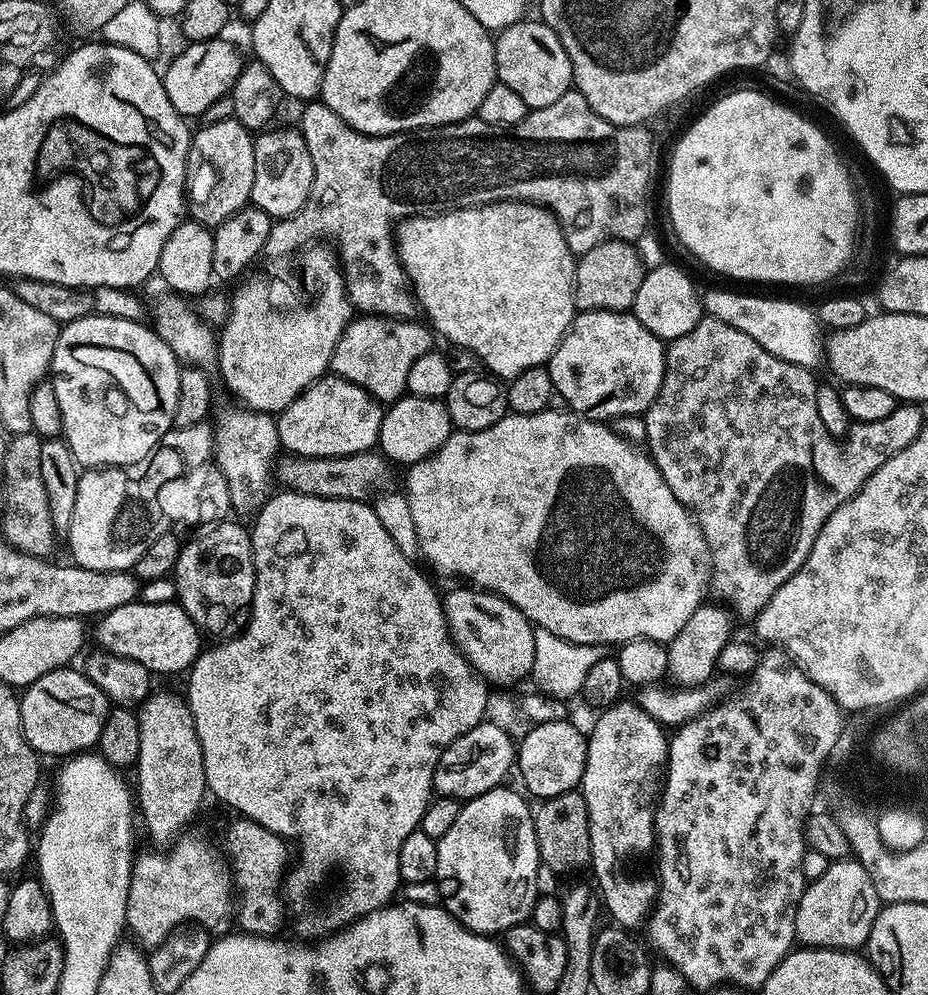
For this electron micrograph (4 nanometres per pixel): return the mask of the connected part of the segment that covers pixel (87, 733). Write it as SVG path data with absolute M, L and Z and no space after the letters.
M65 666L50 674L42 674L20 696L20 725L26 742L41 757L60 756L68 758L73 754L92 750L100 743L102 726L110 711L110 702L90 682L83 671Z

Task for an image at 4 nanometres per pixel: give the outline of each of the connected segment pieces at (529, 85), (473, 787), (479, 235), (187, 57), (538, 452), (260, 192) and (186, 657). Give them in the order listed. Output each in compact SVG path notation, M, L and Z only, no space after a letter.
M525 18L508 28L499 29L495 42L496 79L510 86L510 90L526 102L529 110L558 102L558 98L573 87L570 54L566 54L566 46L562 46L558 34L554 34L543 20Z
M485 722L474 726L474 730L466 730L466 734L459 736L449 748L442 754L438 766L434 770L433 789L439 795L449 796L461 802L467 802L486 794L490 790L501 787L508 776L508 771L513 771L516 764L517 745L514 743L512 736L509 735L505 725Z
M499 200L497 204L484 204L480 208L457 208L451 212L431 216L414 216L411 220L400 221L394 232L394 247L400 262L404 265L405 274L411 280L411 288L415 292L419 307L423 311L424 308L428 311L427 323L439 335L441 332L450 343L457 344L458 347L465 348L468 352L473 352L489 368L485 369L501 381L512 380L518 374L522 374L522 370L547 365L548 359L568 333L572 319L578 314L574 287L577 257L570 250L570 246L566 246L566 238L562 234L556 217L539 204L525 204L522 200Z
M227 39L197 40L189 43L168 64L168 69L163 69L162 79L166 98L170 98L170 106L178 110L178 114L185 118L203 117L206 106L218 102L218 98L229 95L238 78L242 67L242 59L236 53L232 44L227 44Z
M549 410L539 412L538 414L526 414L518 416L515 414L505 414L498 422L494 422L494 426L486 426L486 430L474 430L473 432L453 431L452 435L446 438L446 442L442 442L442 446L434 454L430 454L425 460L419 460L418 463L411 465L407 469L408 472L408 488L406 487L406 495L410 502L410 511L414 513L414 526L418 529L418 540L420 542L421 555L440 572L445 572L448 576L465 576L469 585L475 586L481 590L498 593L502 598L506 598L518 610L522 610L522 614L536 628L545 628L550 630L550 634L558 634L558 638L562 638L566 642L574 642L575 644L603 644L605 646L621 646L629 643L631 640L648 639L656 643L667 645L676 635L686 626L686 622L690 619L690 614L694 614L694 610L698 610L700 605L705 603L707 592L710 592L712 582L712 551L708 549L708 542L704 537L699 524L696 522L695 516L685 508L682 502L678 502L678 498L674 498L674 494L670 490L670 486L666 486L666 482L662 478L662 474L658 470L658 466L653 462L651 455L647 451L635 448L631 439L625 438L619 432L613 432L607 423L599 420L589 420L587 416L579 416L577 412L571 410L563 410L564 412L555 412Z
M295 127L278 132L264 130L254 140L254 186L251 203L276 220L296 216L306 206L314 186L314 162L304 141L304 135Z
M133 602L101 615L96 640L105 652L142 662L153 674L160 672L187 673L202 651L202 633L179 602L146 604Z

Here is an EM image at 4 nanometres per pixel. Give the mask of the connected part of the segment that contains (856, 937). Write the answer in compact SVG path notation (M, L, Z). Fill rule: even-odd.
M855 858L833 860L822 878L805 887L796 911L796 938L809 948L842 948L860 950L870 938L874 918L880 913L882 901L870 882L870 874Z

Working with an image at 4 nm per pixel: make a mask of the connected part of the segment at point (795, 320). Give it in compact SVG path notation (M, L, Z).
M712 288L708 293L703 293L702 303L707 315L718 318L718 322L726 322L726 326L734 326L734 330L742 330L742 334L750 334L750 338L754 338L762 350L786 362L812 370L820 360L822 325L813 309L811 312L796 300L771 300L768 296L747 296L744 292Z

